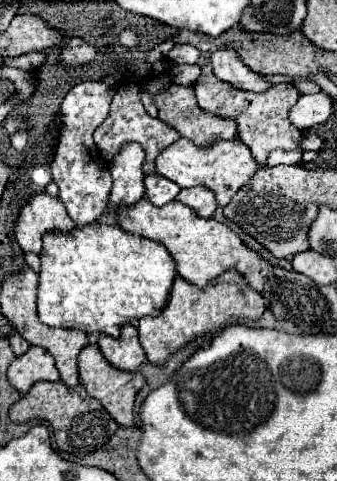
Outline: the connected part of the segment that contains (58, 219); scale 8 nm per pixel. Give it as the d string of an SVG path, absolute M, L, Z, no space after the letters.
M38 194L26 208L16 224L16 240L24 252L40 254L42 236L48 232L70 232L74 222L68 216L64 204L48 194Z

